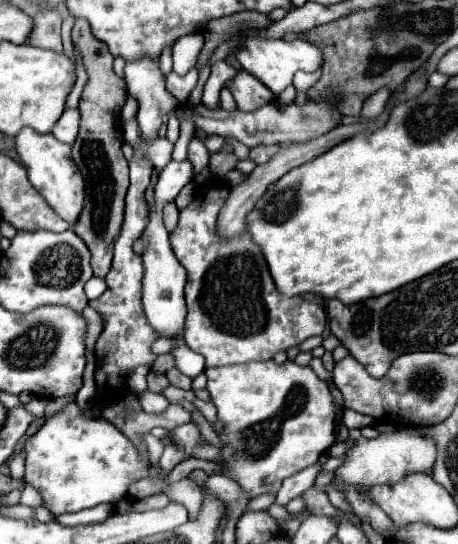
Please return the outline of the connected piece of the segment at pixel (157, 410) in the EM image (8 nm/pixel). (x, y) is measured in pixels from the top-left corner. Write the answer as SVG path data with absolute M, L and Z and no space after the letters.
M151 391L139 395L139 403L145 413L153 413L153 415L161 415L169 405L169 401L161 393L151 393Z

